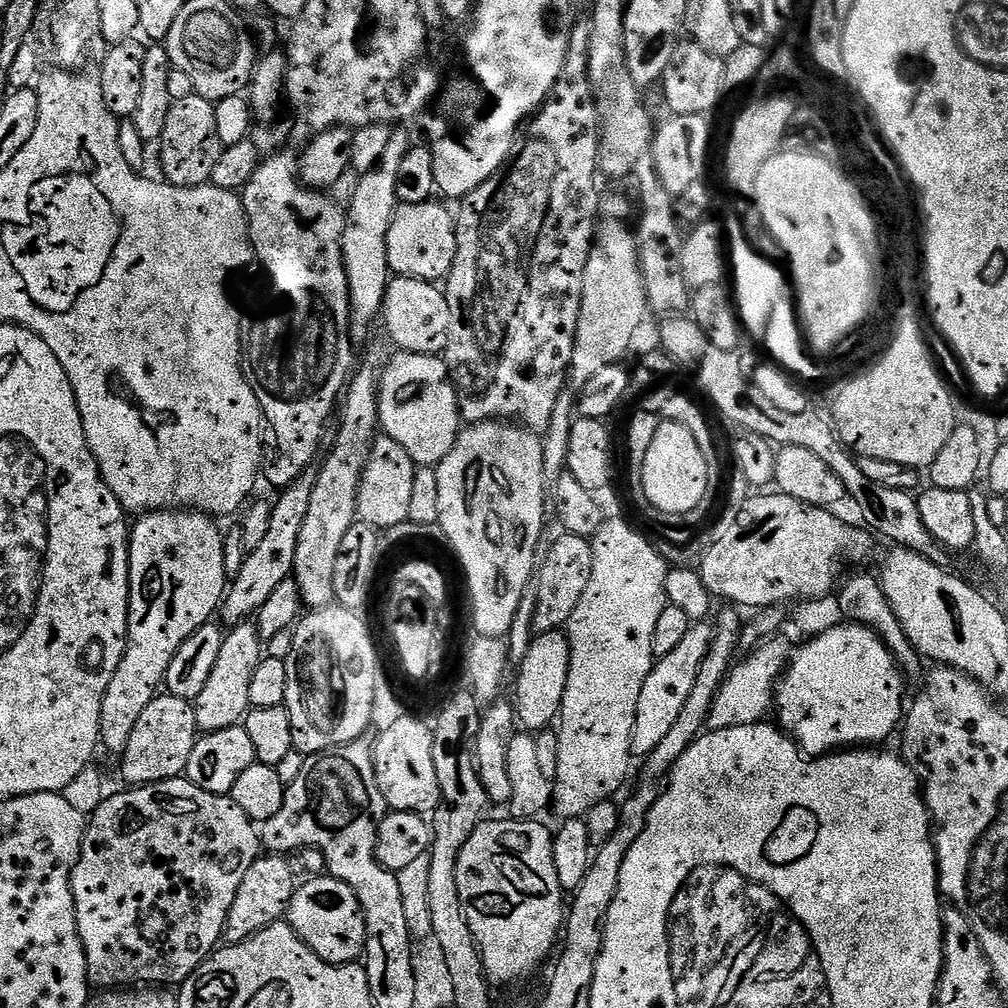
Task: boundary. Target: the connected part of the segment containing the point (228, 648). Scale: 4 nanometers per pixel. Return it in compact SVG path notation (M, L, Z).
M255 623L237 624L225 635L222 650L218 650L218 662L214 662L214 670L210 670L210 678L206 678L206 687L194 702L196 727L201 733L237 727L248 715L252 708L250 678L254 678L254 670L258 670L261 659L262 641Z

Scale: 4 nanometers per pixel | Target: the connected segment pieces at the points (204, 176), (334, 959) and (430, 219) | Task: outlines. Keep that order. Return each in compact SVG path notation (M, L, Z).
M195 94L173 100L172 105L168 107L166 114L166 126L162 130L158 141L160 147L160 168L164 171L163 179L167 183L178 186L179 188L193 188L199 184L206 184L211 181L214 174L214 162L220 160L222 145L218 138L218 125L214 122L215 103Z
M323 874L297 887L286 913L286 923L328 964L355 964L364 956L366 926L358 898L346 882Z
M427 202L422 204L403 204L401 203L395 214L392 215L390 222L390 230L386 234L386 250L388 251L388 267L397 276L409 276L410 278L418 278L419 280L431 280L433 282L440 282L448 275L448 271L452 268L452 263L456 257L456 222L453 213L448 213L446 209L435 202Z

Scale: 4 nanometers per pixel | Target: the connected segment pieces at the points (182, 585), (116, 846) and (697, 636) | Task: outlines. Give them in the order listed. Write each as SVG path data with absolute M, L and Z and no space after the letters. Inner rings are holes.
M161 510L141 515L137 520L140 521L131 525L128 537L128 645L118 670L114 670L114 678L110 678L110 686L106 686L106 694L102 698L102 712L100 714L100 744L103 751L105 748L106 751L116 752L116 754L124 753L126 742L130 738L130 730L134 730L134 725L142 715L142 710L146 710L146 706L150 706L150 702L161 691L164 675L168 672L170 662L174 662L174 654L178 654L182 642L186 642L186 638L190 638L190 634L197 632L203 624L209 623L215 612L217 615L226 591L226 575L223 566L224 536L212 525L215 524L213 517L195 510Z
M187 778L141 784L124 791L128 792L109 795L90 813L80 857L72 870L72 897L76 903L78 934L86 954L88 983L95 987L97 984L100 990L124 990L129 986L172 986L168 984L179 986L196 973L201 962L208 959L224 940L230 906L234 906L234 898L238 894L238 886L242 886L242 878L246 878L246 870L250 870L252 863L261 855L262 840L257 825L232 801L231 795L210 794L194 786Z
M693 623L686 638L678 642L677 648L653 663L646 682L642 682L642 694L638 694L638 714L634 718L632 735L633 757L647 758L656 749L658 742L670 734L674 722L678 722L678 714L682 714L682 706L686 706L690 690L694 690L694 678L698 678L698 670L702 670L702 662L706 662L713 635L711 623Z

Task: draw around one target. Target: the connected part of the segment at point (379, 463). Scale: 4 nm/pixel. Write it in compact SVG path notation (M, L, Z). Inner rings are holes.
M380 434L372 441L372 452L368 455L368 462L364 466L364 473L360 476L360 489L356 498L356 515L367 527L373 530L393 528L407 521L410 514L410 494L414 491L414 478L418 465L412 461L410 454L394 442L394 438Z

